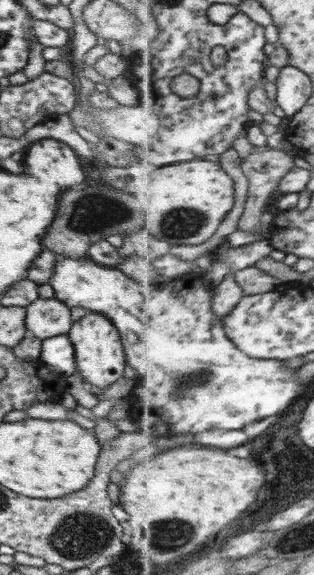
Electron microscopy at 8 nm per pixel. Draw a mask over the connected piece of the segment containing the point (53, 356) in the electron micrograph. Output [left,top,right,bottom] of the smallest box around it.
[40,335,76,376]

